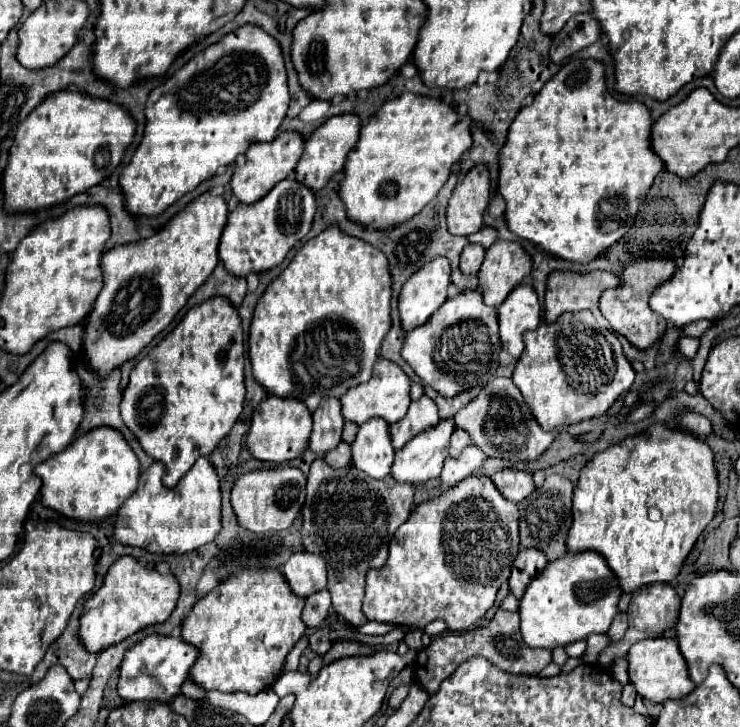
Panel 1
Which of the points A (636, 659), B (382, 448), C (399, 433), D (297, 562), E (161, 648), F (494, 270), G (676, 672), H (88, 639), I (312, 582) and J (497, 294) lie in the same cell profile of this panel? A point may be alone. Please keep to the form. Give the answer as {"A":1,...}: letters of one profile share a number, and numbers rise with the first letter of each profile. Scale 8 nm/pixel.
{"A":1,"B":2,"C":3,"D":4,"E":5,"F":6,"G":1,"H":7,"I":4,"J":6}

